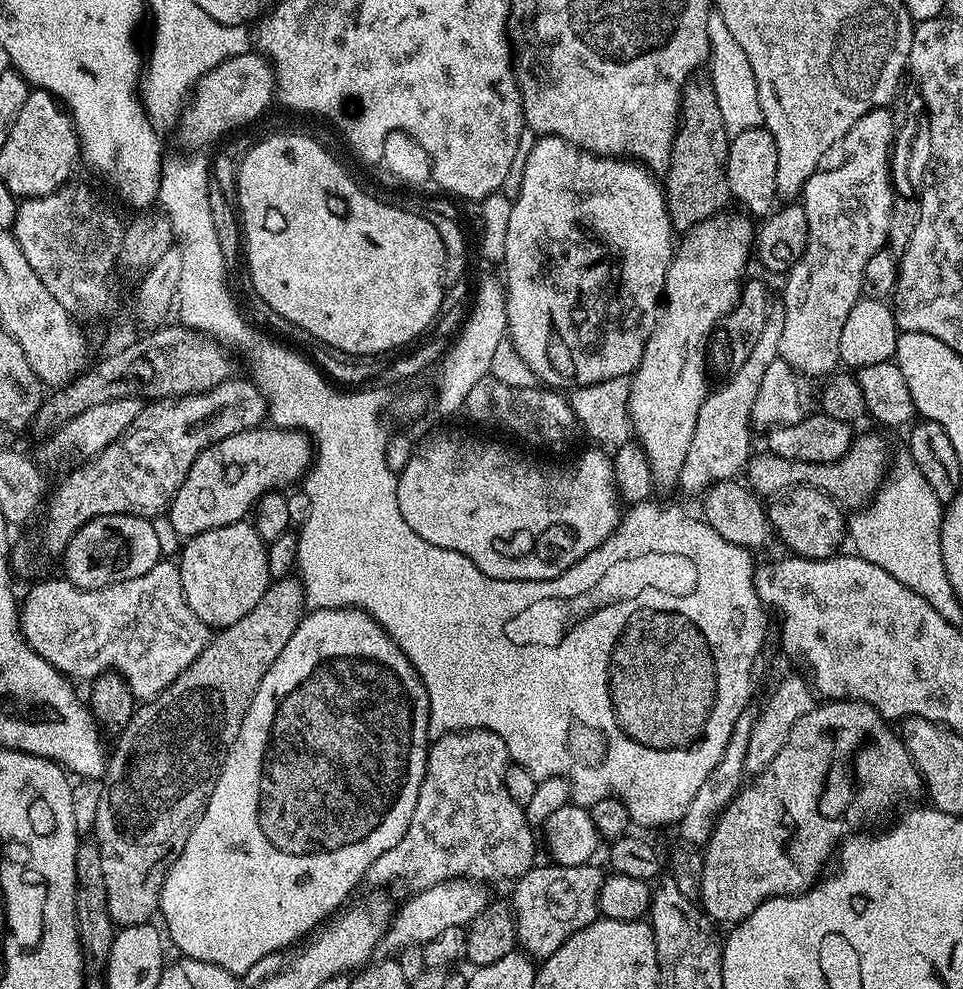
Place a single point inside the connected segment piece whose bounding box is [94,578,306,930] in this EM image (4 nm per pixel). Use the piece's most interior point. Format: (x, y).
(168, 758)

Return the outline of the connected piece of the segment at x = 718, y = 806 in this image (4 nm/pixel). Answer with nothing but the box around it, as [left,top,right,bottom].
[678,710,757,846]

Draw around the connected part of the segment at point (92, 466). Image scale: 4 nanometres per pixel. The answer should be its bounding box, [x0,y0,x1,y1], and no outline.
[10,378,268,577]

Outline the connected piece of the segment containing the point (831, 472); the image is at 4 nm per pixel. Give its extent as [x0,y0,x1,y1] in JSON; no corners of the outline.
[746,432,890,510]

